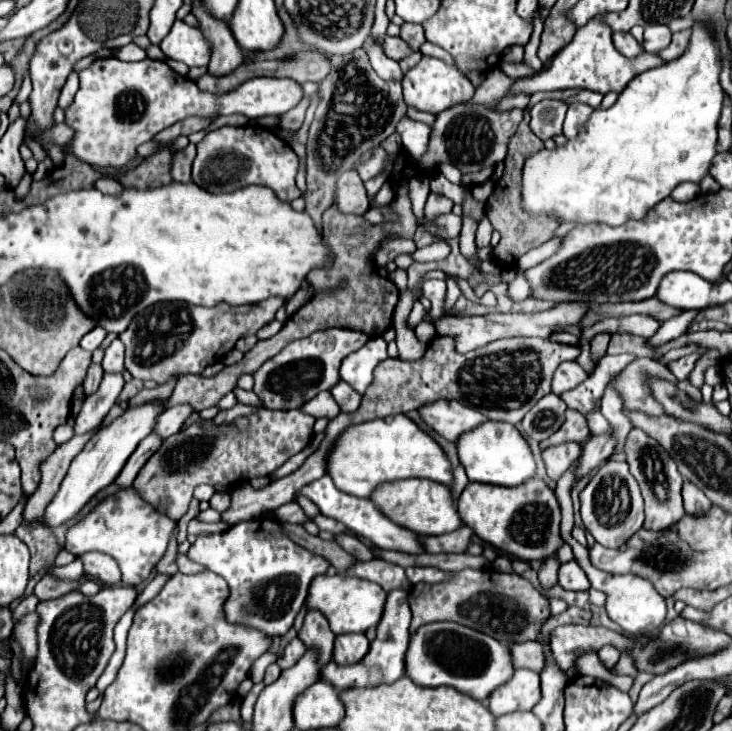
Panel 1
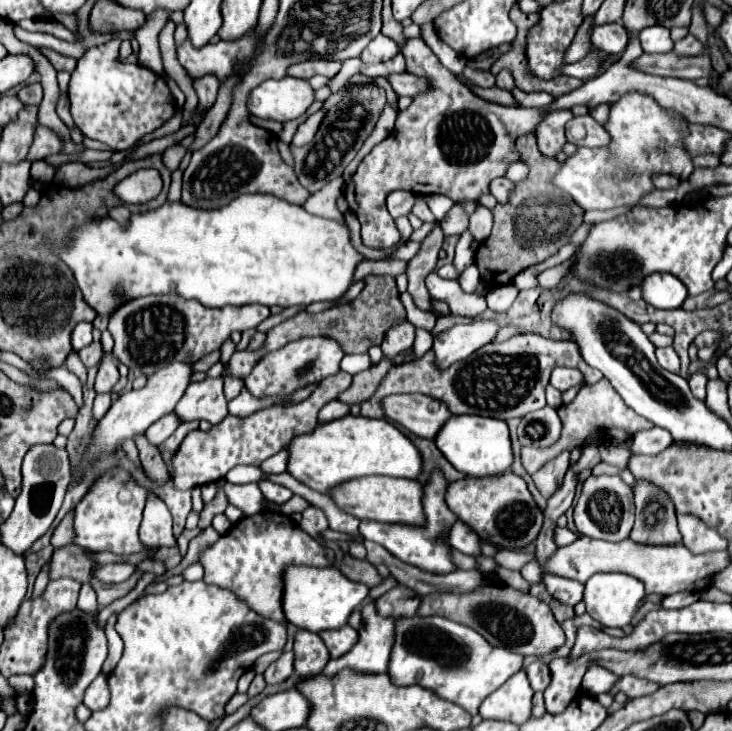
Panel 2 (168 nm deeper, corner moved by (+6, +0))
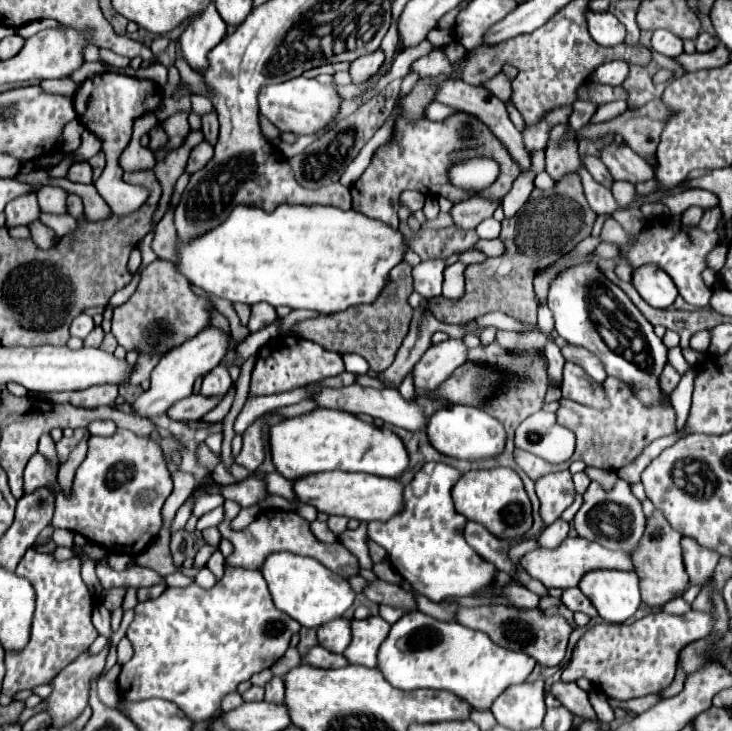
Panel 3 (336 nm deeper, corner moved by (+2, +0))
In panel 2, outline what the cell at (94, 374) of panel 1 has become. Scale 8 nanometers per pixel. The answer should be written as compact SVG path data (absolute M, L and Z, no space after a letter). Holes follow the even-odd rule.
M90 343L88 347L80 349L78 355L86 367L94 367L94 365L98 365L98 361L102 357L102 347L100 347L100 343Z

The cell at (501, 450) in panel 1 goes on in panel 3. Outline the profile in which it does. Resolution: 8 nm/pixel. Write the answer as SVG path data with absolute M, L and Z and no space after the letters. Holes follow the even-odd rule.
M442 407L434 411L432 417L428 419L426 435L436 451L466 461L496 457L504 449L504 439L506 439L504 427L494 417L476 407Z

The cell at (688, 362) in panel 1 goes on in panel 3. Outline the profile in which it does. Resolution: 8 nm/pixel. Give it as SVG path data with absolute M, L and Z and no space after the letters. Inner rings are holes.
M668 363L668 365L664 367L662 375L660 375L660 387L662 387L662 391L672 391L672 389L678 385L678 381L680 381L680 375L678 375L676 369Z

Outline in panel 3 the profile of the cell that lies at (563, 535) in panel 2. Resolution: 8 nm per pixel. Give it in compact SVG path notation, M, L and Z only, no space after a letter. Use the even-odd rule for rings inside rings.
M558 519L558 521L554 521L552 525L544 527L544 531L542 531L542 535L538 537L538 541L540 541L540 547L554 549L554 547L558 547L566 537L568 537L568 523L566 523L564 519Z

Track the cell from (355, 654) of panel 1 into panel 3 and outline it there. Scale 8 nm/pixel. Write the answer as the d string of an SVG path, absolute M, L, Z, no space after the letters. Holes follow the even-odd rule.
M334 619L332 623L324 623L324 627L318 627L318 643L332 653L344 653L350 643L350 621Z

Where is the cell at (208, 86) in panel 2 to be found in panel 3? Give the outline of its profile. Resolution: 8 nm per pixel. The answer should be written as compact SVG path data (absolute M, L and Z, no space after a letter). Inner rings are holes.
M208 113L202 117L202 131L204 131L204 139L216 145L216 139L218 139L218 115L216 113Z

